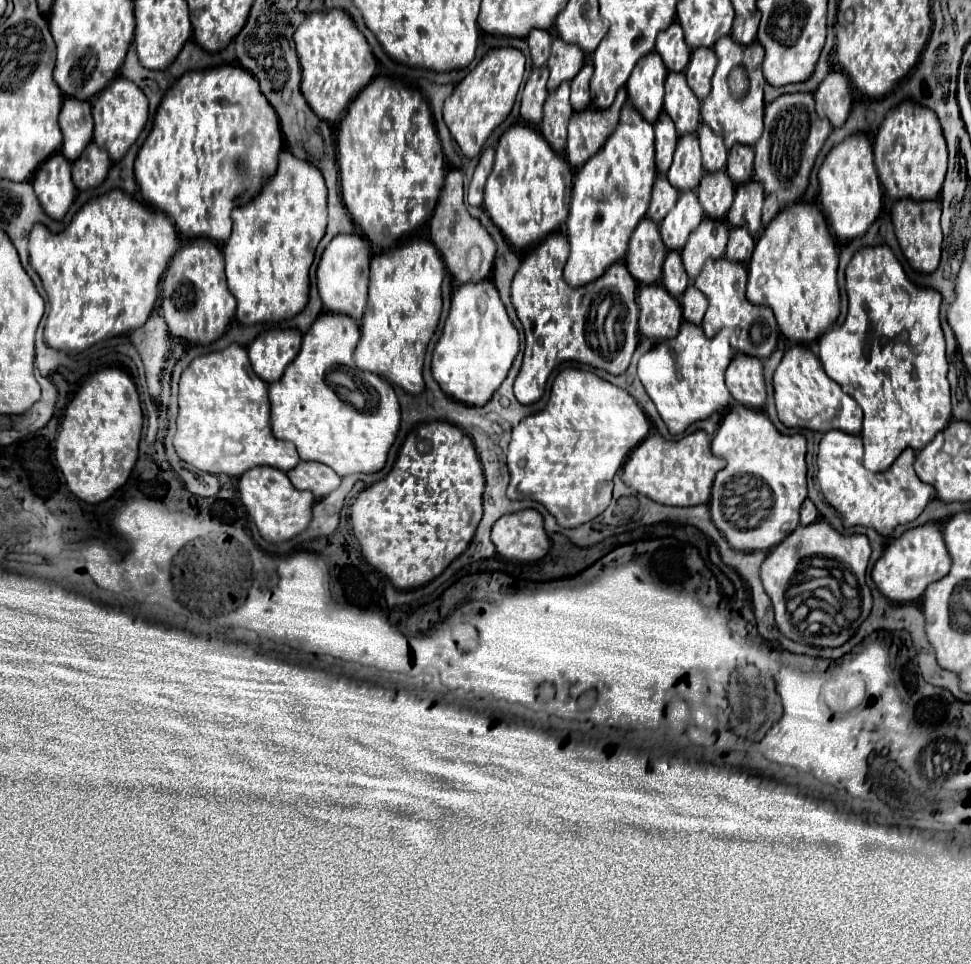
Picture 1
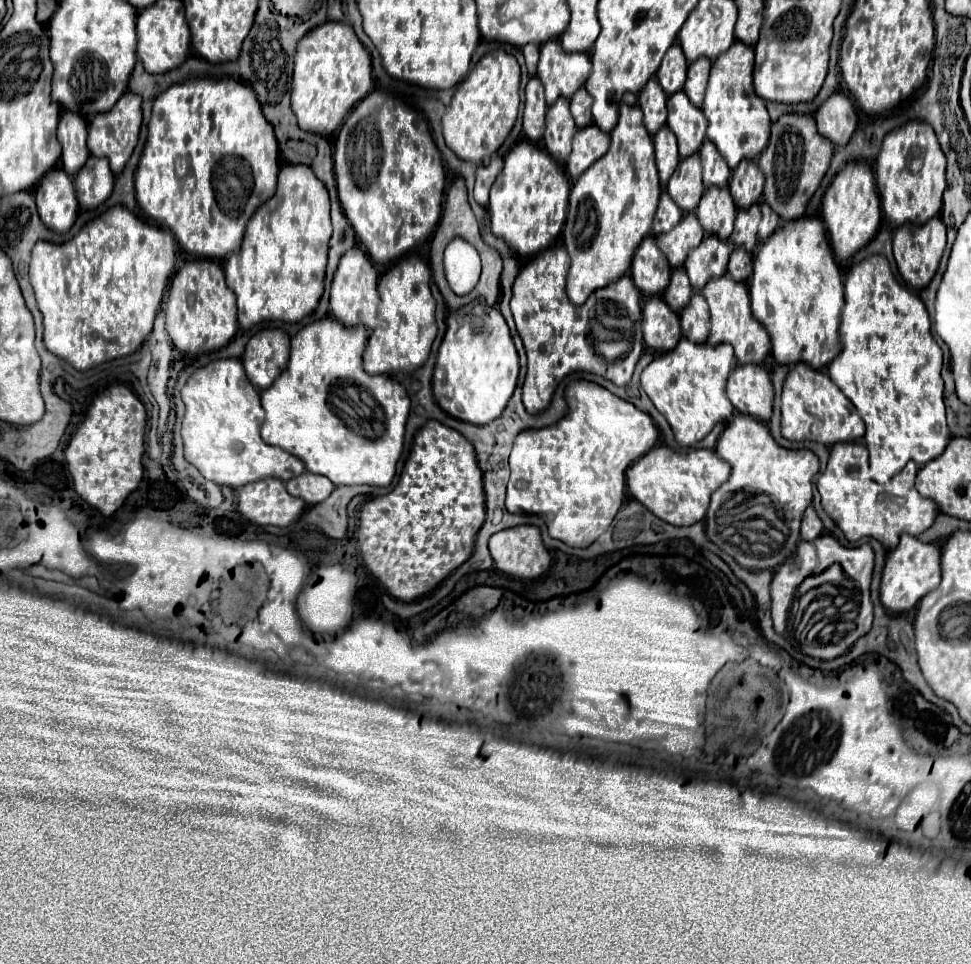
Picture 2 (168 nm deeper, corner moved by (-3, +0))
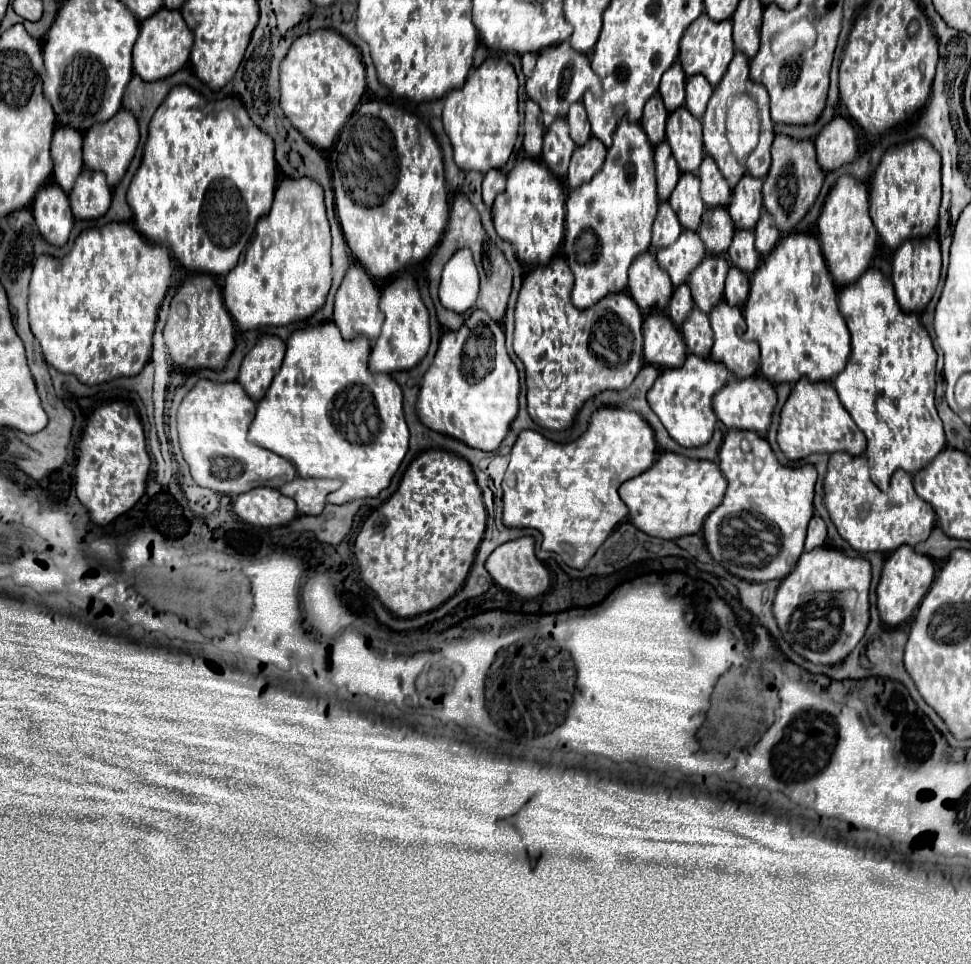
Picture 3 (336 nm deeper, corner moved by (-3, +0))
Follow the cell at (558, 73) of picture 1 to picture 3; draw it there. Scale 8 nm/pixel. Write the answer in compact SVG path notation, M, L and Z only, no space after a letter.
M563 41L555 47L543 49L537 59L535 73L527 79L527 97L533 99L543 113L543 123L549 127L557 117L565 117L569 107L583 97L583 91L595 81L595 73L591 71L589 57L583 53L577 53L569 41Z

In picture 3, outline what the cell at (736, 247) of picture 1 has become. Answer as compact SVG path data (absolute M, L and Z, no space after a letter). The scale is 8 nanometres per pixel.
M731 267L727 273L727 281L725 281L725 293L723 297L733 303L743 307L745 299L747 299L747 291L749 291L749 275L739 271L737 267Z

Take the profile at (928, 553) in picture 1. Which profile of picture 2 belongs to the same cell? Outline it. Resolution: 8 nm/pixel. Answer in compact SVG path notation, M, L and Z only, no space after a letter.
M907 533L901 535L899 545L889 551L883 577L881 577L881 603L891 613L905 613L913 609L919 599L935 589L941 579L941 551L933 543L921 543L917 537L911 537Z

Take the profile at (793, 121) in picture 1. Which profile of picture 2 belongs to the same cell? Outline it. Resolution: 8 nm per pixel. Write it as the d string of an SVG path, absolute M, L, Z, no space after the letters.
M783 115L777 123L771 125L771 139L767 151L763 151L761 171L765 173L765 191L763 199L769 207L785 221L793 221L803 217L809 199L817 191L829 161L833 155L831 143L823 139L815 127L815 119L811 115Z

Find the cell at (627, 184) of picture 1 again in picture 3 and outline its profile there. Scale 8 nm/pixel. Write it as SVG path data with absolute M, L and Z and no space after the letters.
M623 119L619 123L613 147L607 153L603 169L581 187L575 187L567 199L567 215L565 215L565 239L563 239L563 257L569 263L575 285L571 291L571 303L579 309L587 309L597 303L607 291L625 291L627 289L627 271L637 255L645 253L651 245L651 229L657 215L659 197L655 185L655 163L653 163L653 145L647 139L641 123L633 123Z

